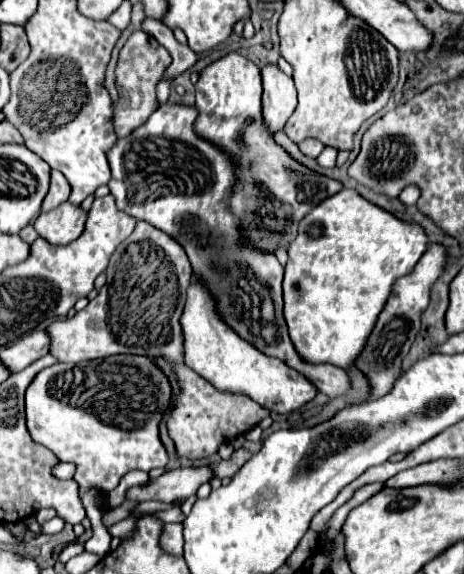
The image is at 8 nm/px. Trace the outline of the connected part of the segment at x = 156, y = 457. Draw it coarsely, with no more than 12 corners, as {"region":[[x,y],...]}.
{"region":[[147,355],[55,363],[27,387],[31,437],[95,495],[167,465],[169,377]]}

